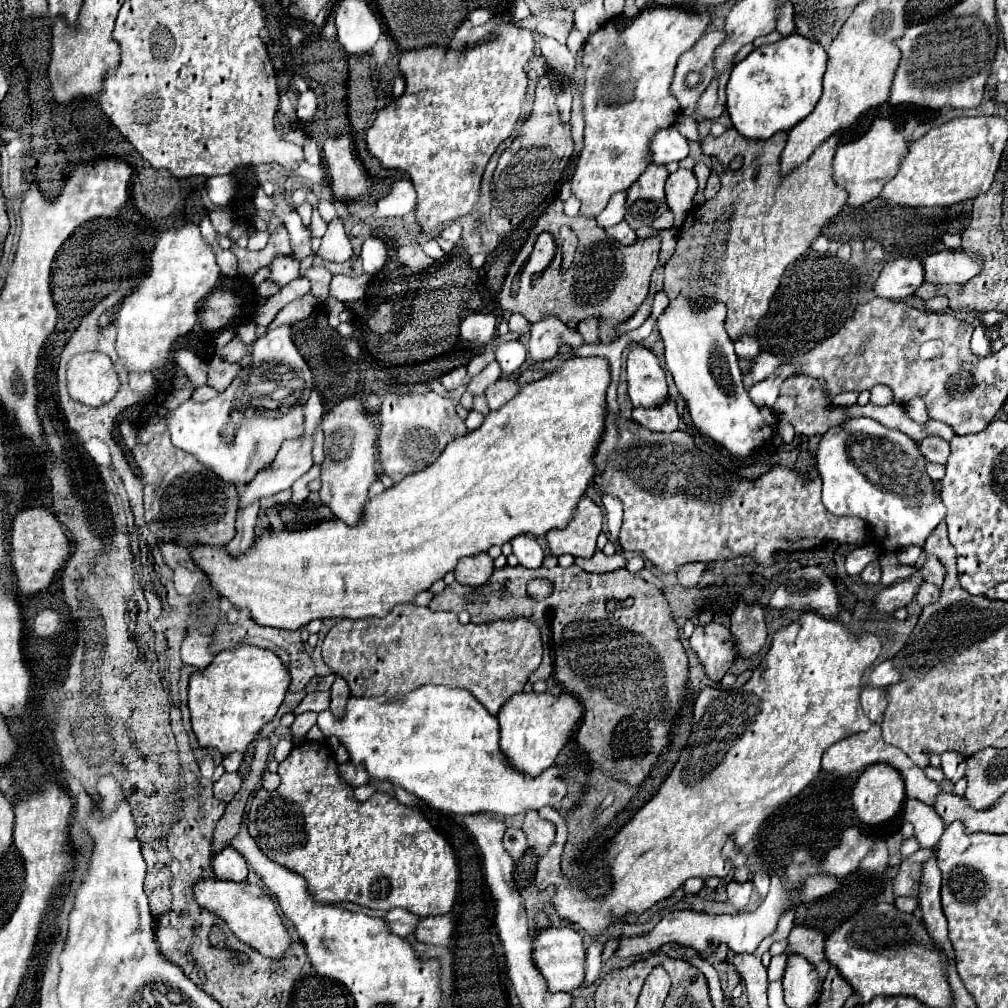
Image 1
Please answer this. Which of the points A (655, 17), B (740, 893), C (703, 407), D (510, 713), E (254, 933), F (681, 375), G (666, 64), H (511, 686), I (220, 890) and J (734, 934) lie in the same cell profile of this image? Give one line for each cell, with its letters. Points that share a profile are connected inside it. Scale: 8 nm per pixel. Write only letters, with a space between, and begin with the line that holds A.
A G
B
C F
D
E I
H
J

